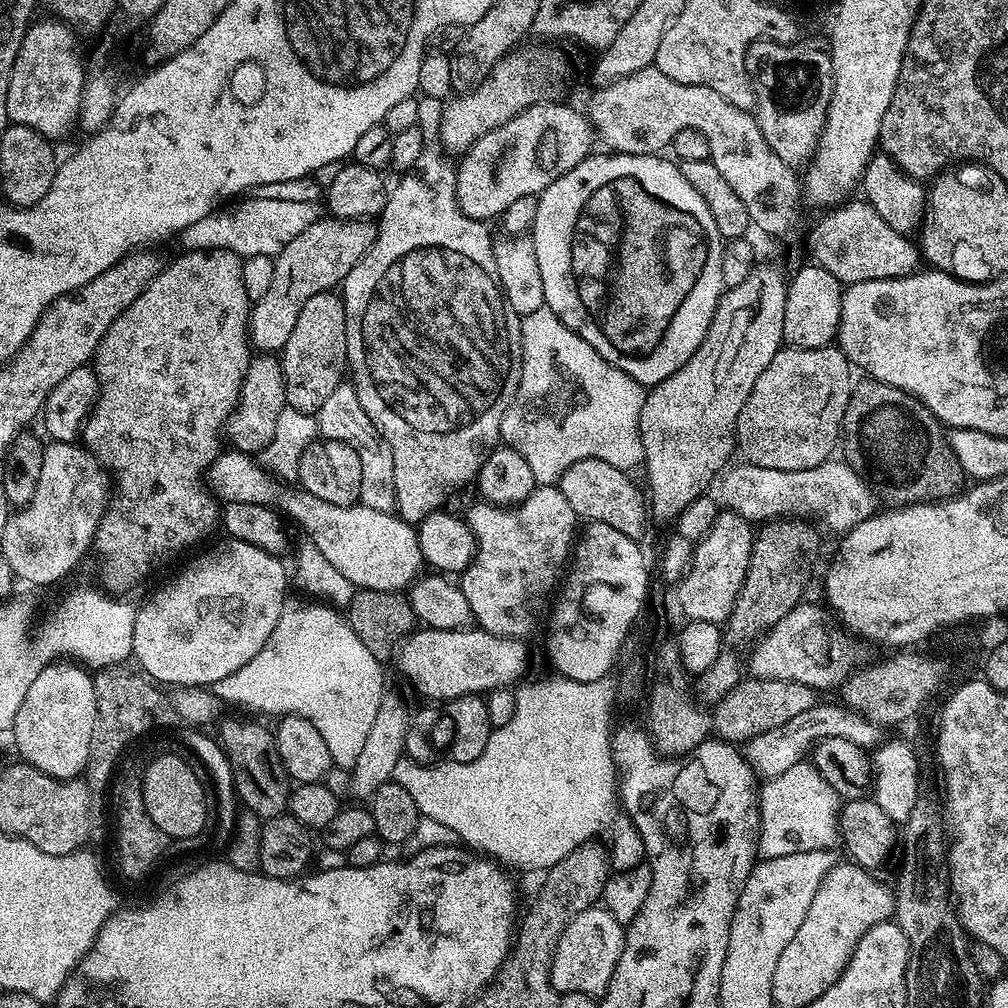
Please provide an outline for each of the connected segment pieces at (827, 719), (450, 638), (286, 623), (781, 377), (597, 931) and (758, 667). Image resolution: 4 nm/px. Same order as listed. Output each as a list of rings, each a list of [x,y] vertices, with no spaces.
[[[817,702],[813,708],[798,714],[798,718],[791,722],[785,722],[783,726],[766,730],[766,734],[758,734],[747,740],[743,745],[742,755],[761,781],[773,780],[778,778],[778,774],[790,770],[790,766],[801,763],[809,755],[812,745],[817,744],[822,738],[846,738],[846,742],[854,742],[859,748],[867,749],[868,731],[870,731],[868,721],[851,708],[845,708],[838,702],[836,704]]]
[[[416,630],[411,633],[412,640],[405,639],[398,655],[395,657],[400,672],[424,696],[470,696],[477,690],[491,690],[507,685],[508,680],[519,681],[524,667],[528,664],[528,652],[525,645],[519,641],[501,640],[493,638],[489,632],[483,630],[457,630],[454,632],[438,632],[435,630]]]
[[[308,602],[297,608],[285,607],[278,618],[278,626],[270,634],[270,638],[236,672],[222,678],[214,685],[214,692],[228,704],[237,704],[240,708],[249,708],[252,712],[276,712],[275,714],[295,714],[306,718],[322,734],[322,742],[326,742],[326,750],[330,750],[333,765],[351,769],[356,761],[358,734],[363,733],[374,722],[378,714],[381,696],[385,695],[384,672],[381,661],[370,654],[368,647],[354,634],[343,615],[340,616],[335,607],[324,602]]]
[[[781,347],[770,366],[758,374],[736,423],[736,448],[743,459],[769,470],[810,470],[837,451],[844,415],[852,397],[853,365],[839,347]]]
[[[593,906],[579,912],[568,926],[568,931],[560,936],[560,945],[556,947],[556,953],[552,959],[552,984],[556,991],[563,994],[565,992],[577,992],[586,994],[593,998],[603,997],[608,991],[610,980],[614,978],[614,970],[618,966],[618,958],[624,949],[625,925],[619,924],[603,906]]]
[[[808,603],[794,606],[794,610],[790,610],[782,622],[772,625],[755,645],[752,664],[750,660],[750,672],[755,679],[802,682],[817,690],[839,689],[848,679],[854,668],[849,635],[823,607]]]

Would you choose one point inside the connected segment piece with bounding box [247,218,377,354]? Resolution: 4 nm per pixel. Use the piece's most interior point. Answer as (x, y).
(321, 256)

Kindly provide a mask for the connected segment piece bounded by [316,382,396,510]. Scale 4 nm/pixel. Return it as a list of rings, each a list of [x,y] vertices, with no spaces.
[[[351,382],[340,384],[326,402],[322,402],[316,416],[319,435],[327,440],[337,440],[353,447],[362,462],[362,478],[359,503],[366,507],[392,510],[396,507],[394,494],[394,458],[390,454],[390,446],[382,438],[382,434],[370,422],[370,414],[362,410],[362,402],[358,400],[356,385]]]

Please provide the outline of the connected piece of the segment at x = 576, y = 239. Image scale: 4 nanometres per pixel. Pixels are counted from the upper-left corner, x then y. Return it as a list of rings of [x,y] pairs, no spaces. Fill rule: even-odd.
[[[617,152],[604,155],[608,156],[589,156],[581,164],[574,166],[574,170],[562,174],[562,178],[554,181],[538,197],[537,214],[530,229],[530,246],[538,262],[538,274],[542,274],[544,303],[566,327],[590,342],[590,346],[594,346],[594,350],[598,350],[598,354],[606,358],[606,362],[618,366],[618,370],[622,370],[630,379],[638,381],[641,386],[661,384],[692,357],[698,346],[702,346],[710,330],[710,322],[720,304],[720,297],[726,291],[722,282],[722,250],[726,241],[714,222],[714,214],[710,214],[706,202],[702,202],[702,194],[698,194],[698,190],[694,190],[694,186],[690,186],[690,182],[682,178],[679,163],[671,159],[663,160],[663,155],[660,154],[631,156],[629,152]]]

